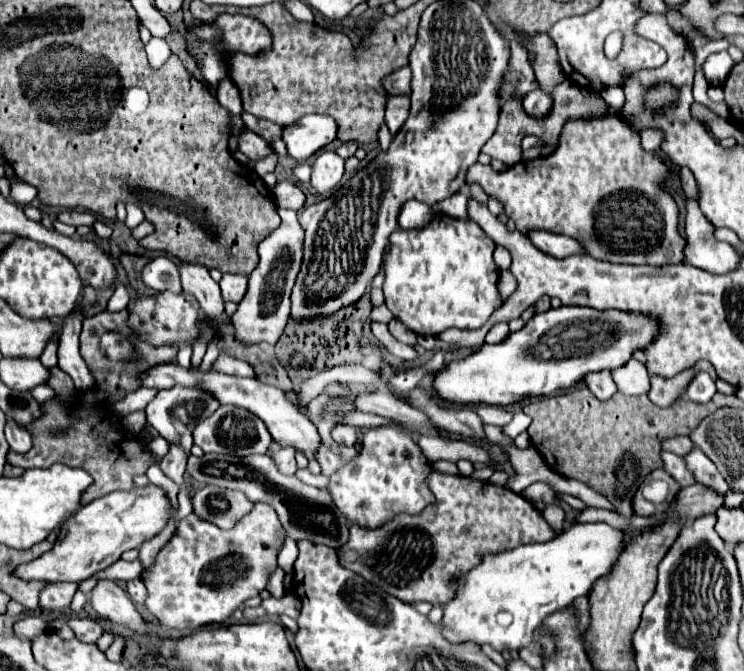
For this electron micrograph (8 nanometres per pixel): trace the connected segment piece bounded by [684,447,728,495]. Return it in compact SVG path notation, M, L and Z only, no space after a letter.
M692 447L692 451L688 455L684 455L684 461L686 461L686 467L690 469L690 473L694 475L696 483L700 483L708 489L716 489L716 493L720 493L720 495L724 495L728 491L728 485L722 479L722 475L718 473L716 465L698 447Z

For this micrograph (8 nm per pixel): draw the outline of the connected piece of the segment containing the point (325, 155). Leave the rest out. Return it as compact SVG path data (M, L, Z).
M322 151L312 163L312 187L318 193L328 193L338 185L342 173L344 173L344 159L334 151Z

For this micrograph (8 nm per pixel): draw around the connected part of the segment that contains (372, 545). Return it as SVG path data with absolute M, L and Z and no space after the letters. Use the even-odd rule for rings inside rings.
M432 471L428 489L434 493L434 503L416 515L398 513L380 529L350 525L348 541L336 551L340 565L404 603L428 601L444 605L454 597L456 577L478 565L484 553L556 537L542 513L528 499L506 487Z

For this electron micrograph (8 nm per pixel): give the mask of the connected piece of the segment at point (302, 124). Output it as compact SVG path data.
M304 115L294 125L284 127L282 139L286 141L288 155L296 161L306 161L310 155L314 155L324 145L332 143L336 139L336 119L322 115Z

